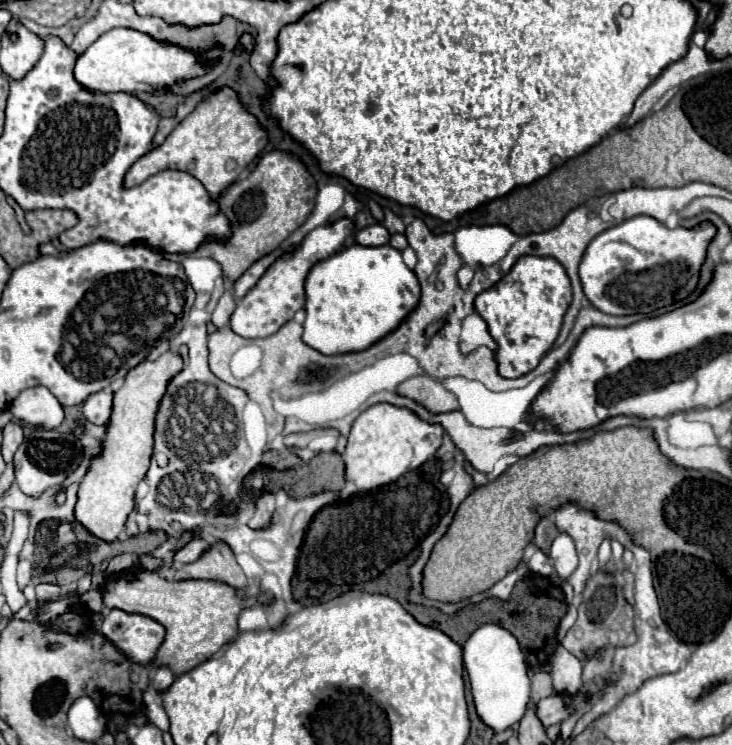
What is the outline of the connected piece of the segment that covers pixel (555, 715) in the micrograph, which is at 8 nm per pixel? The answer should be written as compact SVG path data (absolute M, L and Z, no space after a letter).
M554 694L538 700L534 706L534 712L536 712L536 718L542 722L542 726L548 728L552 724L560 724L562 720L566 720L574 712L574 708L568 696Z

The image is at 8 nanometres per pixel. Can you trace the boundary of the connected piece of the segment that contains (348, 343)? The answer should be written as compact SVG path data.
M352 244L332 254L330 258L320 260L310 270L306 278L306 306L304 306L306 322L302 340L322 354L344 354L368 348L370 344L380 340L380 336L392 332L392 328L396 328L396 324L404 320L408 308L416 306L418 298L420 298L420 284L414 272L404 264L402 254L398 250L394 250L390 244L384 246Z

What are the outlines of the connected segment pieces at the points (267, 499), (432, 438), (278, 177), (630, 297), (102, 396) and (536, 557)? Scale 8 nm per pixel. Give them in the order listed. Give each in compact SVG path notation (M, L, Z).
M264 494L262 498L256 500L254 504L254 514L252 518L248 520L248 526L252 530L264 530L272 524L272 512L276 508L276 500L272 494Z
M374 404L354 420L348 434L348 444L342 454L346 466L346 482L356 484L360 492L370 492L380 486L392 484L408 470L414 470L426 460L434 458L438 446L442 444L442 436L444 430L440 426L422 422L406 408Z
M268 152L260 158L248 178L234 182L218 200L220 210L224 210L230 222L230 240L208 240L190 256L216 260L222 266L224 278L234 282L256 260L280 248L280 244L306 222L310 210L314 208L314 196L316 182L296 158L286 152Z
M634 216L616 224L602 234L598 234L586 248L584 258L580 262L580 282L590 304L606 314L648 314L662 306L668 306L676 300L684 300L698 282L700 266L706 258L706 246L714 238L716 230L712 224L702 224L694 230L686 228L666 228L658 220L650 216Z
M102 390L86 398L82 414L88 422L96 426L104 426L110 420L110 410L112 410L112 392Z
M534 550L534 554L532 554L526 562L528 562L526 566L528 566L528 570L530 570L532 574L538 574L538 576L548 576L548 572L554 572L550 558L548 558L542 550Z

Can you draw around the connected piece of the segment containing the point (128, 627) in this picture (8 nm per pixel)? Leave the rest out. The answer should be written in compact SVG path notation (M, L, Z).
M112 610L100 624L100 634L116 642L134 662L148 664L164 640L164 628L148 616L128 616Z

